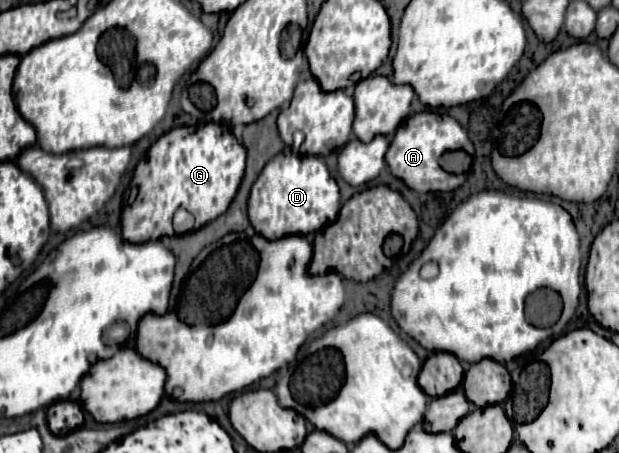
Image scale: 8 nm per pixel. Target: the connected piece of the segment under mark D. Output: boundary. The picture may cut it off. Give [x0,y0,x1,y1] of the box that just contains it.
[249,151,339,241]

